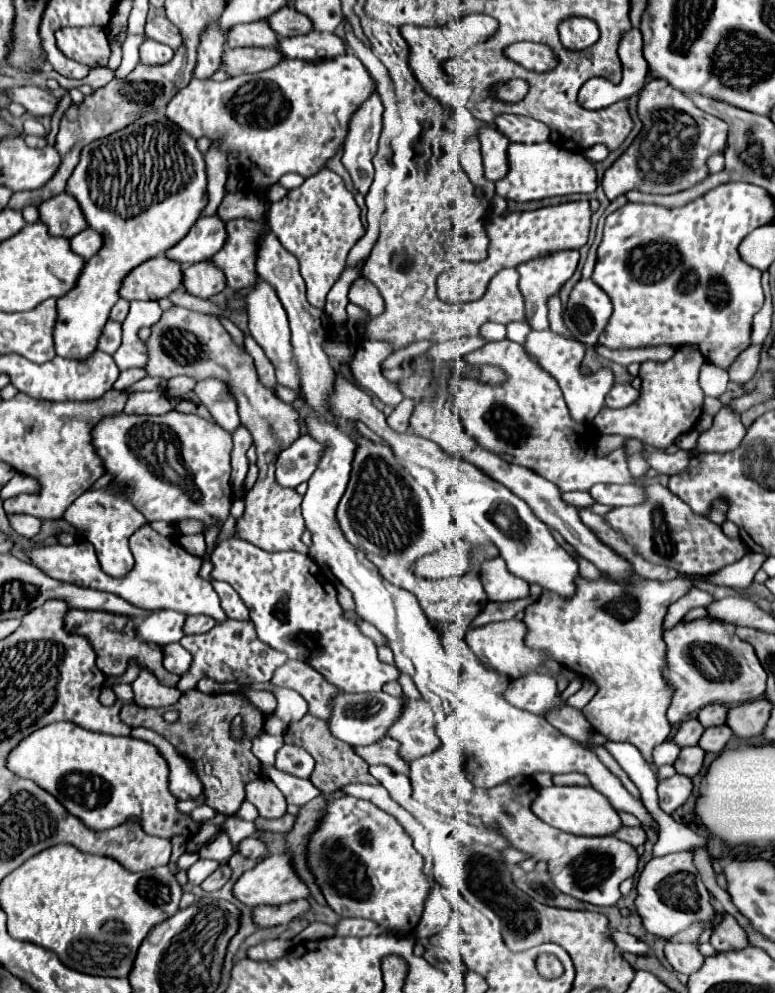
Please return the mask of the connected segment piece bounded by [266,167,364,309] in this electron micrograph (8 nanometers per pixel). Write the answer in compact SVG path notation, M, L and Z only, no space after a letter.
M322 169L320 173L308 177L298 189L292 189L284 199L270 205L268 213L268 227L276 237L280 237L280 243L298 259L300 273L306 281L306 297L312 307L324 309L326 293L330 291L330 285L336 283L342 269L346 267L346 255L354 247L354 243L364 235L364 227L360 221L360 209L352 197L352 193L344 187L344 181L330 169Z

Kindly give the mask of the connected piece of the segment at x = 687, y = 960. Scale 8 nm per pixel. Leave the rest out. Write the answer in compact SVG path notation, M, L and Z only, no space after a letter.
M666 943L664 947L666 959L670 961L670 965L680 971L680 973L694 973L696 969L700 969L700 965L704 965L704 955L698 951L698 943Z

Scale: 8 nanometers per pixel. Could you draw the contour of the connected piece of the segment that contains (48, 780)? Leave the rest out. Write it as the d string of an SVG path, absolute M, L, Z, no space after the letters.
M50 723L32 735L28 735L12 753L8 755L8 769L16 773L22 779L30 779L48 793L52 793L70 813L74 813L78 819L82 819L90 829L112 829L120 823L124 823L130 817L140 817L142 827L150 835L158 835L164 839L172 839L176 835L182 835L186 839L192 839L198 835L204 821L194 821L188 813L180 813L176 809L178 799L168 789L168 763L160 755L160 751L134 737L114 737L104 733L94 733L88 729L82 729L74 723Z

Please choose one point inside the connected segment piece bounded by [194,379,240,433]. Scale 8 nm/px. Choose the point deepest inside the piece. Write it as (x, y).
(213, 394)

